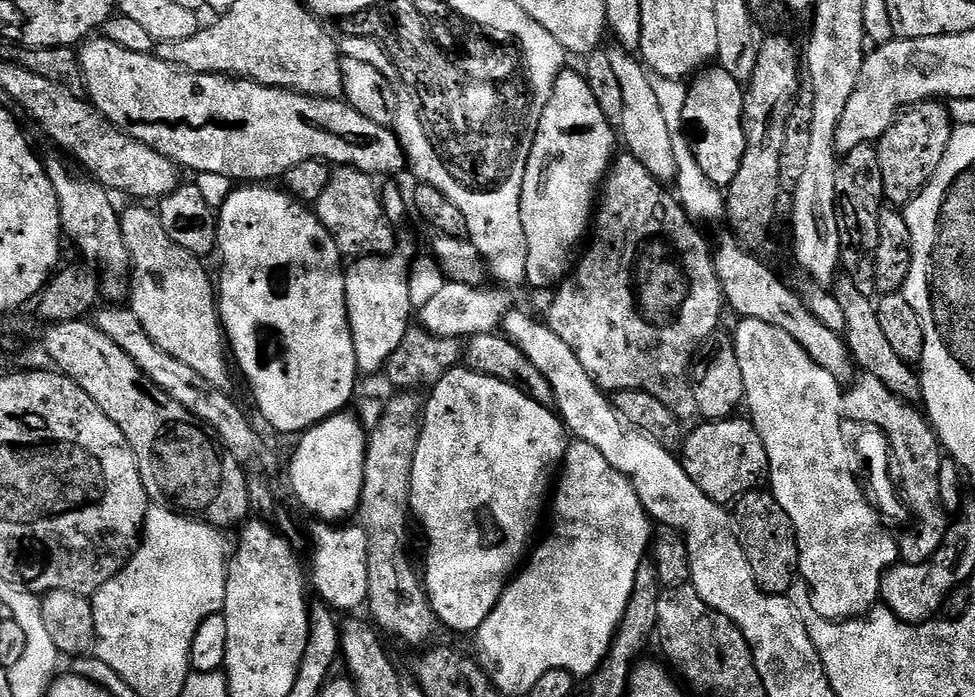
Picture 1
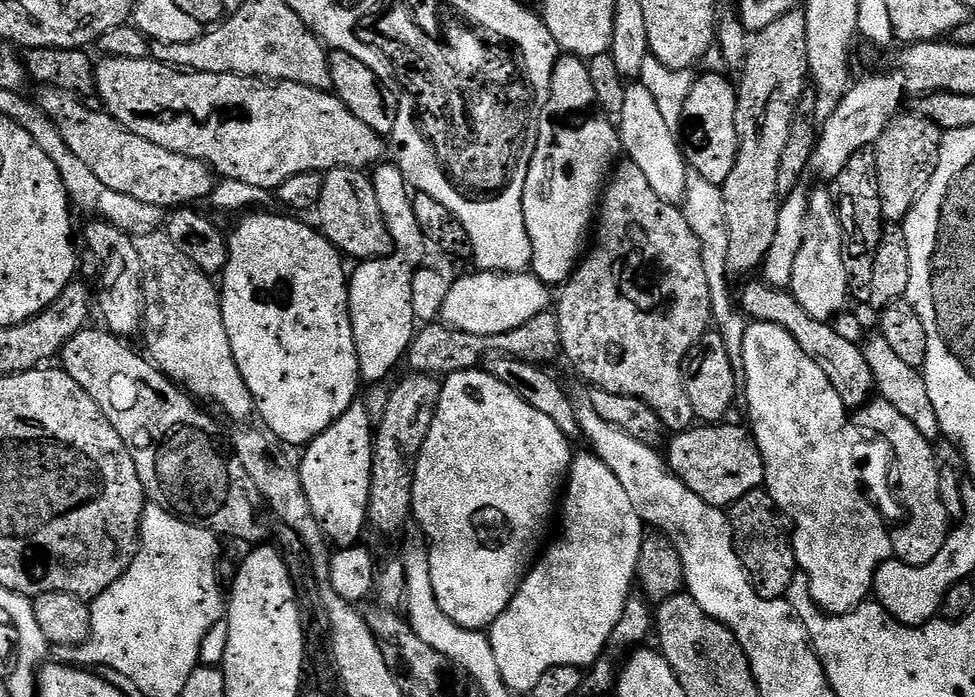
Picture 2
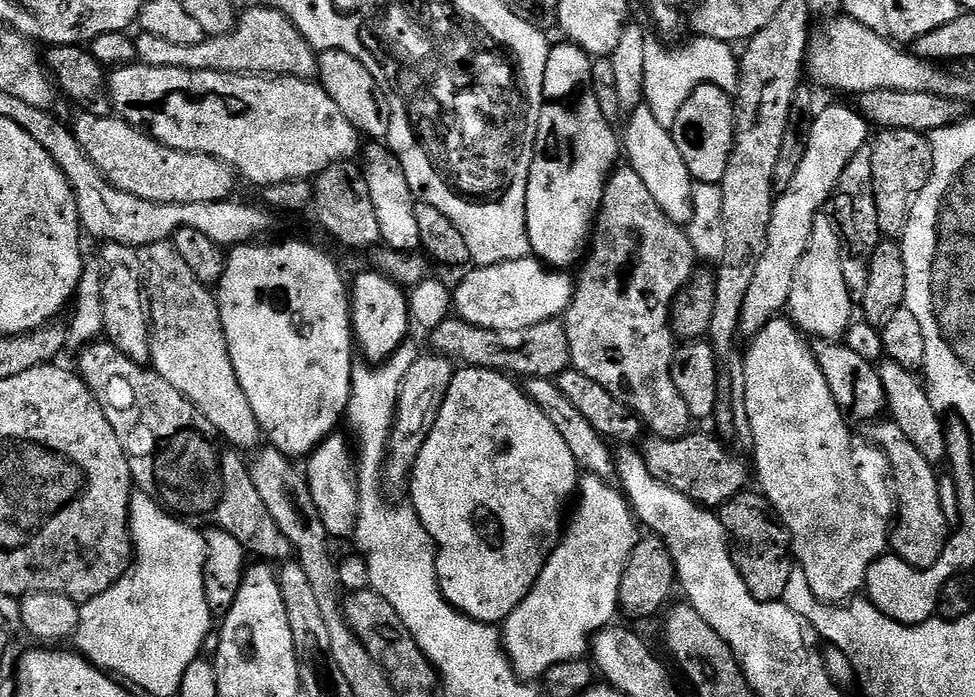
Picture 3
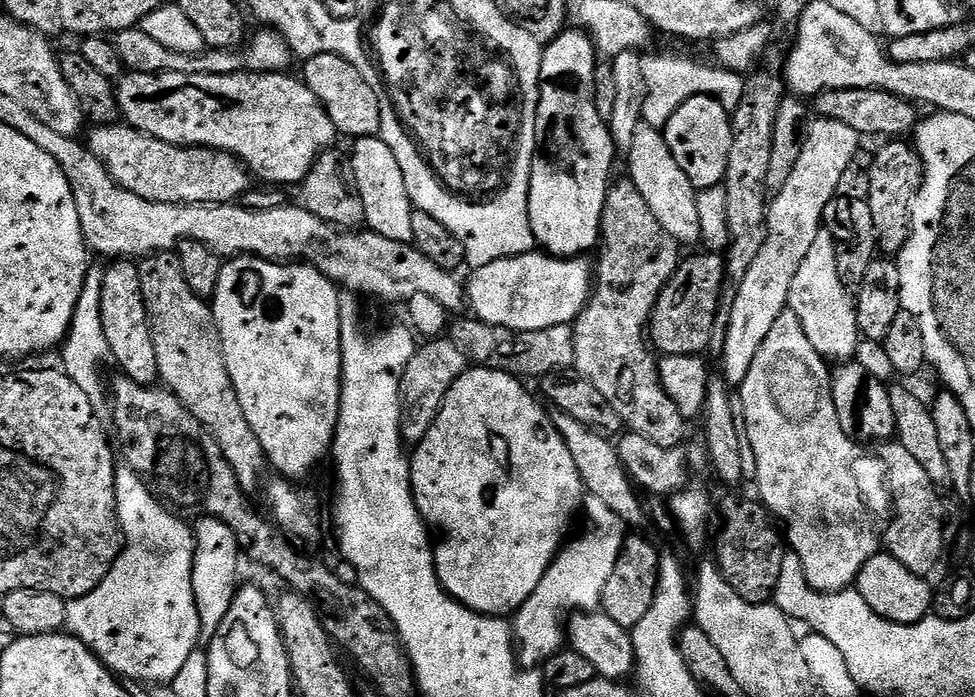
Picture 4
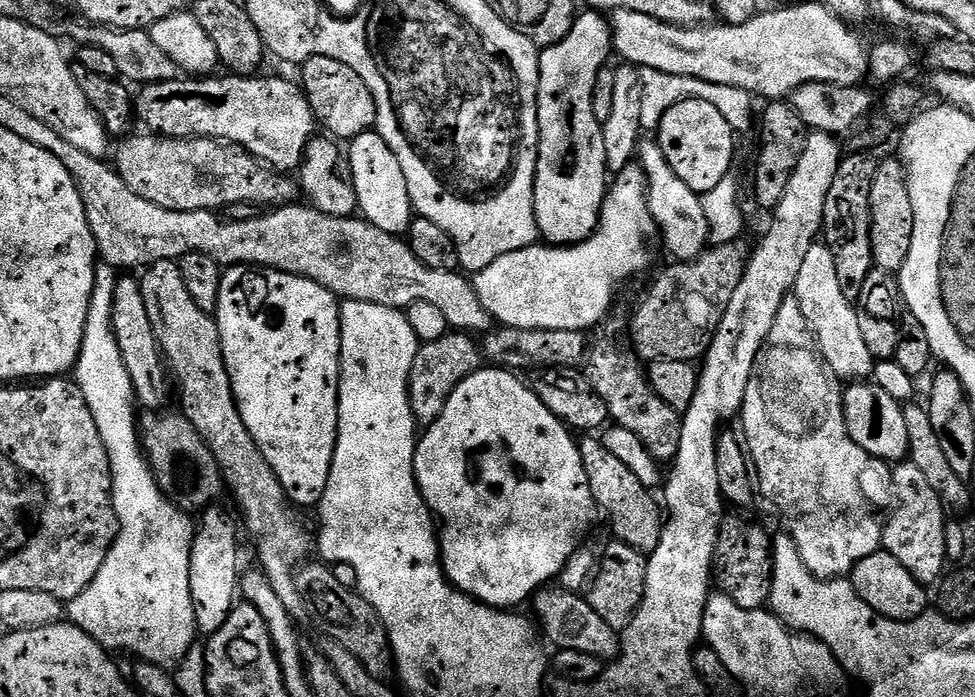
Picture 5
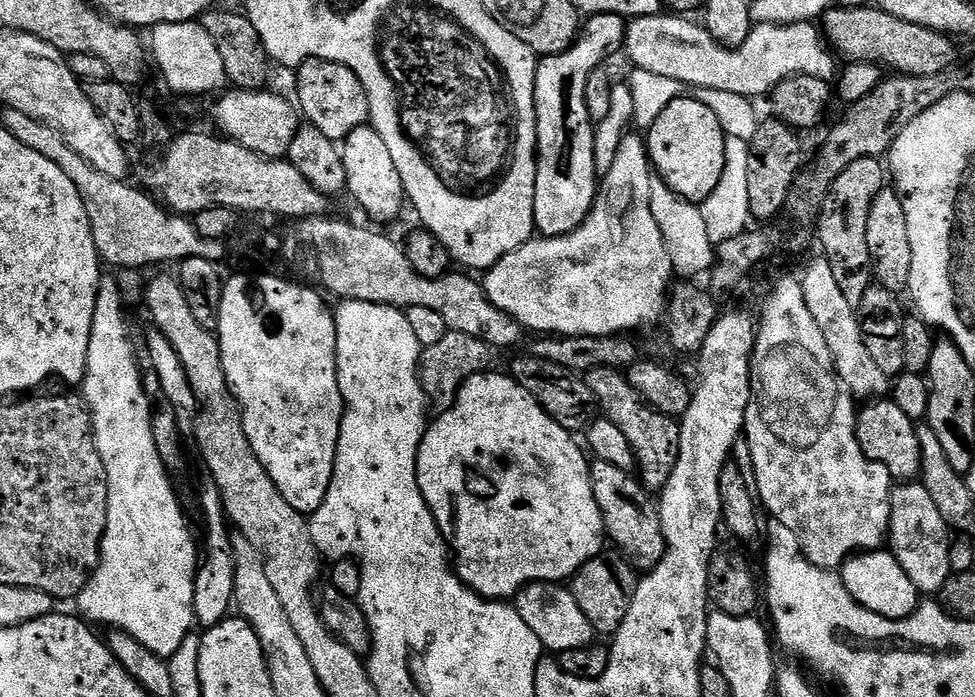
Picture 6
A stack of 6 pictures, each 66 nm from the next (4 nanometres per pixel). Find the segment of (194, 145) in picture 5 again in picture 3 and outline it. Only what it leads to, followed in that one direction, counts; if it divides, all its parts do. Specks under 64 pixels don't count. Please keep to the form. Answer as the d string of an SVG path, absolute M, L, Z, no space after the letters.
M82 111L75 115L72 124L70 120L70 131L86 158L90 158L113 186L126 194L134 194L134 198L159 204L218 202L229 199L238 185L236 173L218 158L174 150L115 115L95 116Z

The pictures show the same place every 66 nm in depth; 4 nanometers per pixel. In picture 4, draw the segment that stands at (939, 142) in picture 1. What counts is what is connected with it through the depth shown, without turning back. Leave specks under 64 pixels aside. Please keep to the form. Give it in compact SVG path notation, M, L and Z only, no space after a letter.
M884 142L867 169L870 178L870 212L874 214L876 243L885 257L899 257L912 237L912 205L924 185L924 163L915 147L908 142Z

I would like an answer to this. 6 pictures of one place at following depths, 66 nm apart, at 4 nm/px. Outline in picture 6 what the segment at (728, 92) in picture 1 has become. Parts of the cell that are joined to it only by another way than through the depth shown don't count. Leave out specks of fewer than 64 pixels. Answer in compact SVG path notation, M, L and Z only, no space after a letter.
M684 94L670 102L670 106L659 115L652 128L647 129L646 143L648 159L651 160L655 171L668 188L677 192L684 200L702 202L710 198L710 194L714 194L714 186L718 186L725 179L726 165L730 160L729 141L710 107L691 95L688 97L688 94Z

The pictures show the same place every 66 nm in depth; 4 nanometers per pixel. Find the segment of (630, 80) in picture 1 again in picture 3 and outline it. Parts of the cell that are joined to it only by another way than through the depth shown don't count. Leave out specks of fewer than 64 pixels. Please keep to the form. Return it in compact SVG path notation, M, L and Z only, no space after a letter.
M641 106L627 117L628 129L622 132L622 148L626 153L627 163L636 171L638 178L650 190L650 195L658 206L662 206L662 214L676 224L688 226L694 218L694 202L692 189L694 181L690 170L686 170L686 162L682 162L682 154L678 154L678 146L674 142L671 131L658 123L647 106Z

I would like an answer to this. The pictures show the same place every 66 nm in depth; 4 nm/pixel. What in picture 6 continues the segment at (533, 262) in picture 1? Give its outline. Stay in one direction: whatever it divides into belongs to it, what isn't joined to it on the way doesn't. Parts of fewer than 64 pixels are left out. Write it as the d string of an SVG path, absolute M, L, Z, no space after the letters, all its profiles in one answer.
M598 14L588 16L583 21L582 27L571 46L565 52L559 52L553 56L545 56L536 65L536 77L534 78L534 102L536 103L536 185L534 186L534 214L536 215L536 232L540 236L561 236L570 234L578 226L582 226L584 219L590 214L590 210L596 201L596 190L598 187L598 177L594 166L594 134L595 127L590 118L590 110L586 110L586 78L598 67L605 63L607 56L612 56L617 51L623 49L626 30L628 29L625 17L618 14Z

